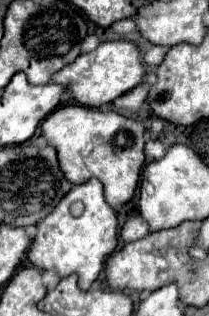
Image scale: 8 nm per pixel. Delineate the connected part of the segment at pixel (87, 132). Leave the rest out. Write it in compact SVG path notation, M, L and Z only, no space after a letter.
M84 105L60 107L54 113L50 113L42 123L42 135L46 137L46 141L52 147L56 147L58 159L60 159L60 169L66 175L66 179L70 179L70 183L74 183L74 185L80 185L92 177L102 179L106 201L112 207L118 207L120 203L128 203L136 193L140 171L144 167L144 131L146 129L138 119L124 117L116 111L102 111L102 109L92 109L92 107L84 107Z

